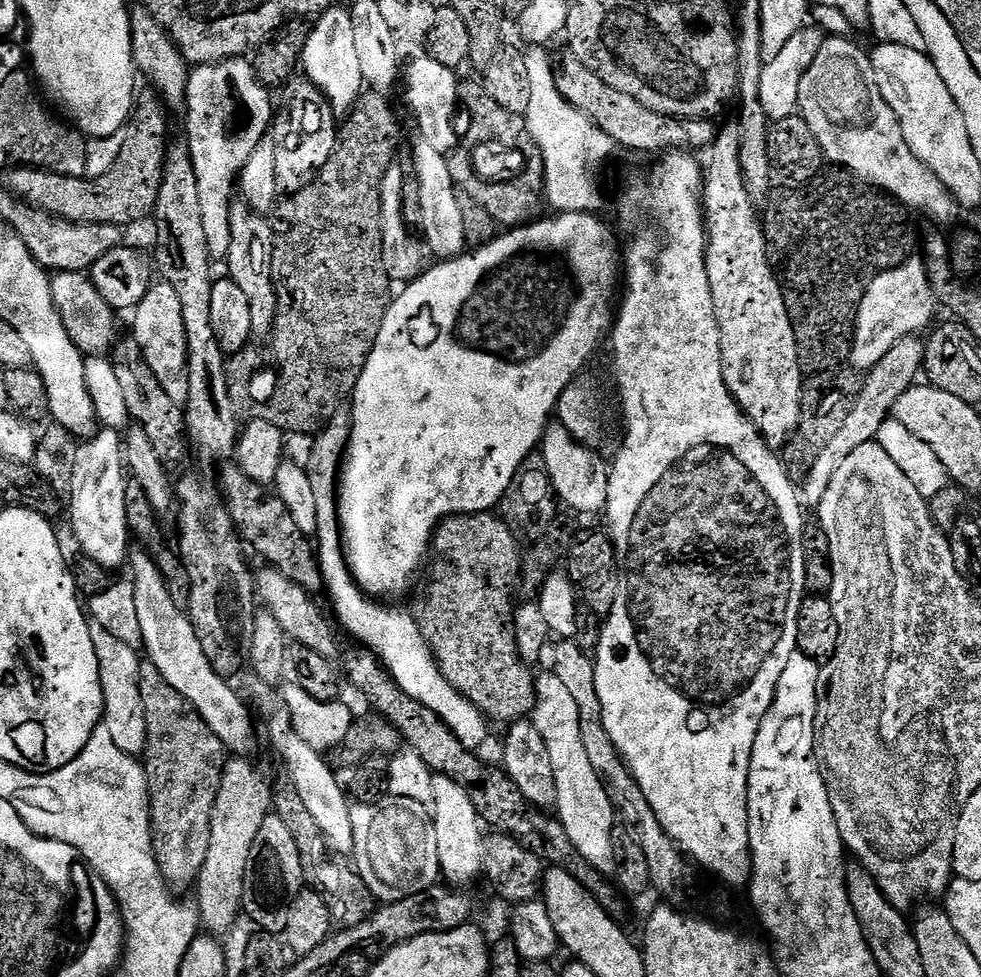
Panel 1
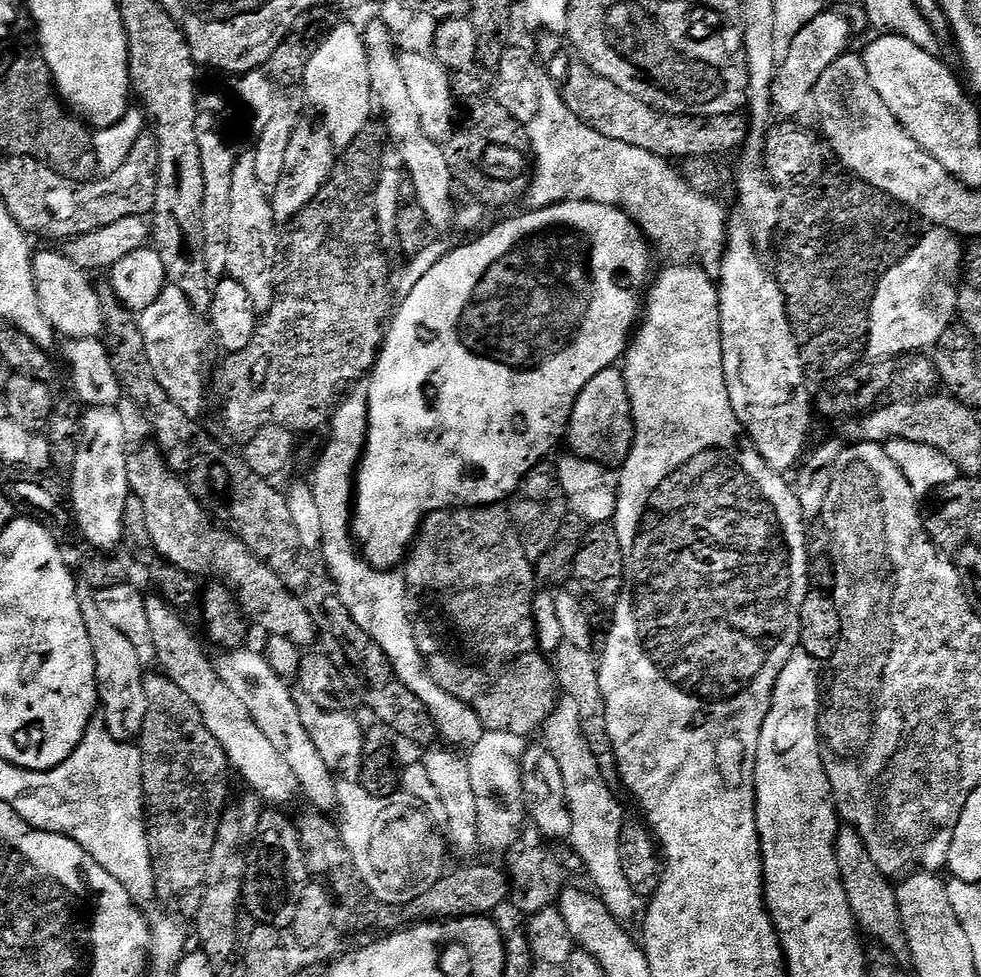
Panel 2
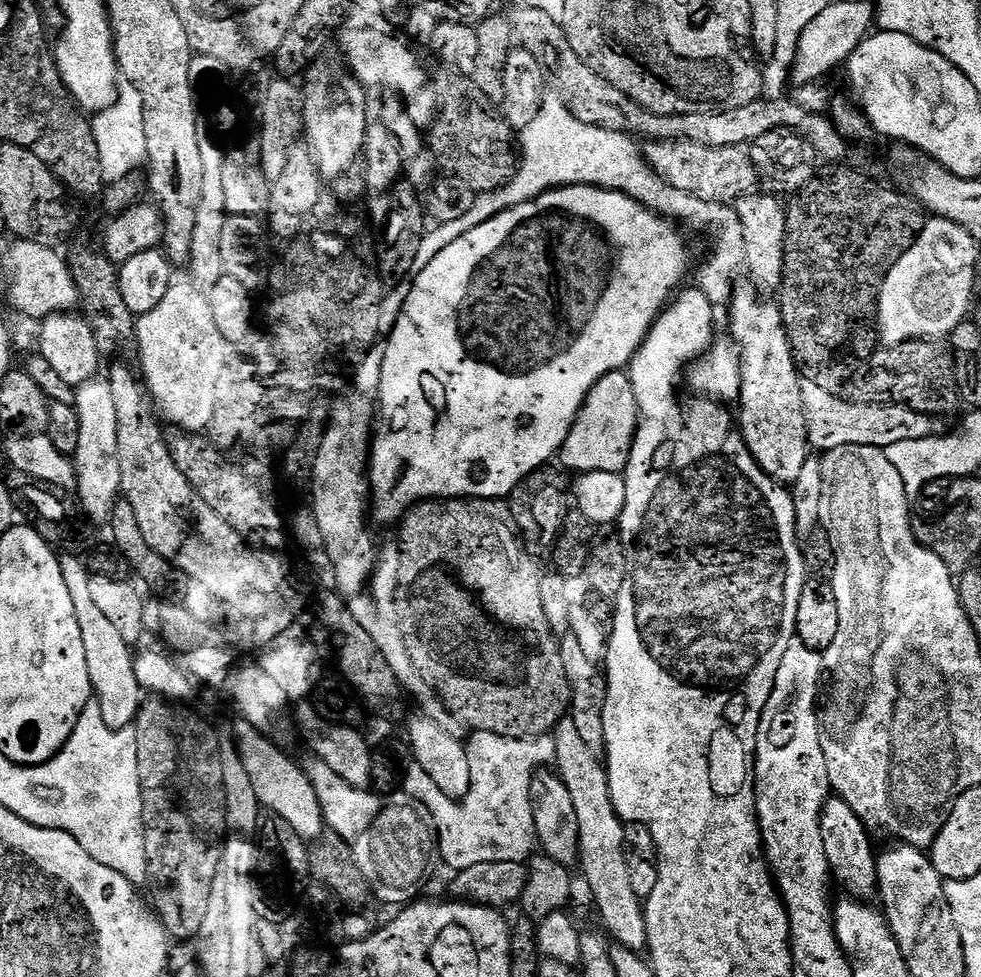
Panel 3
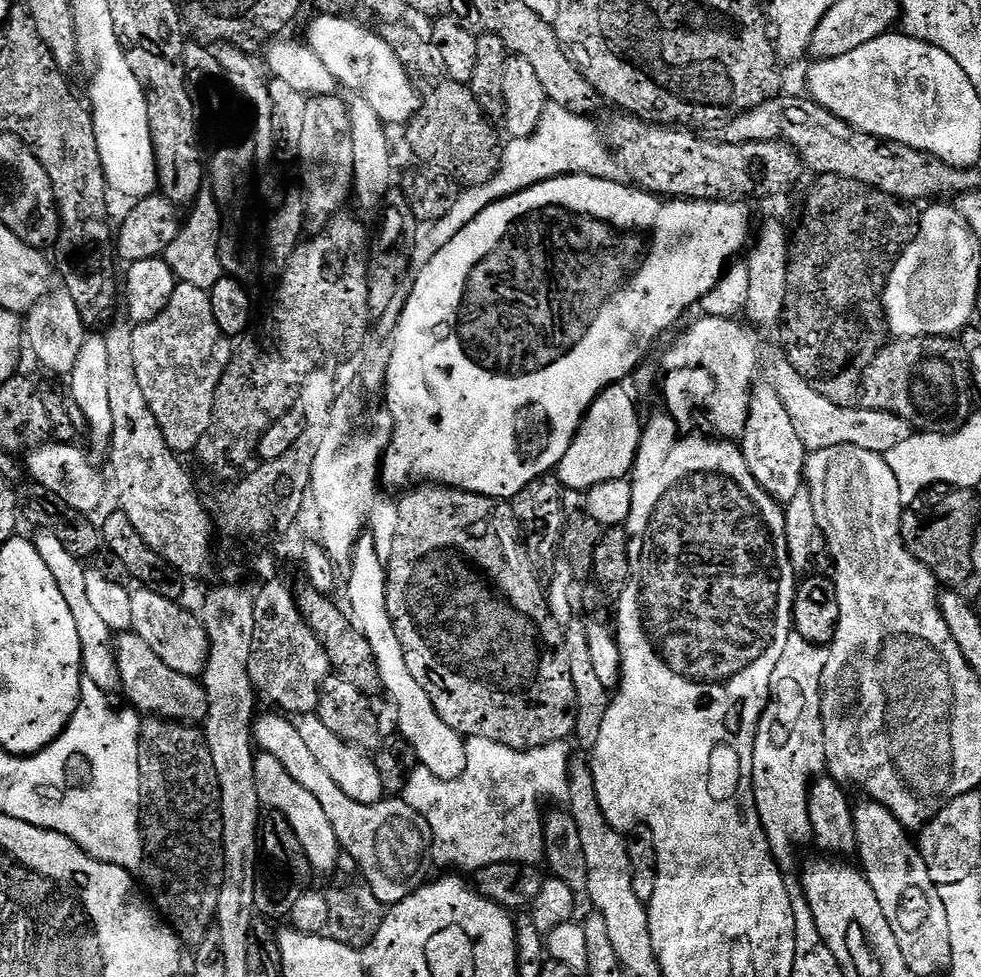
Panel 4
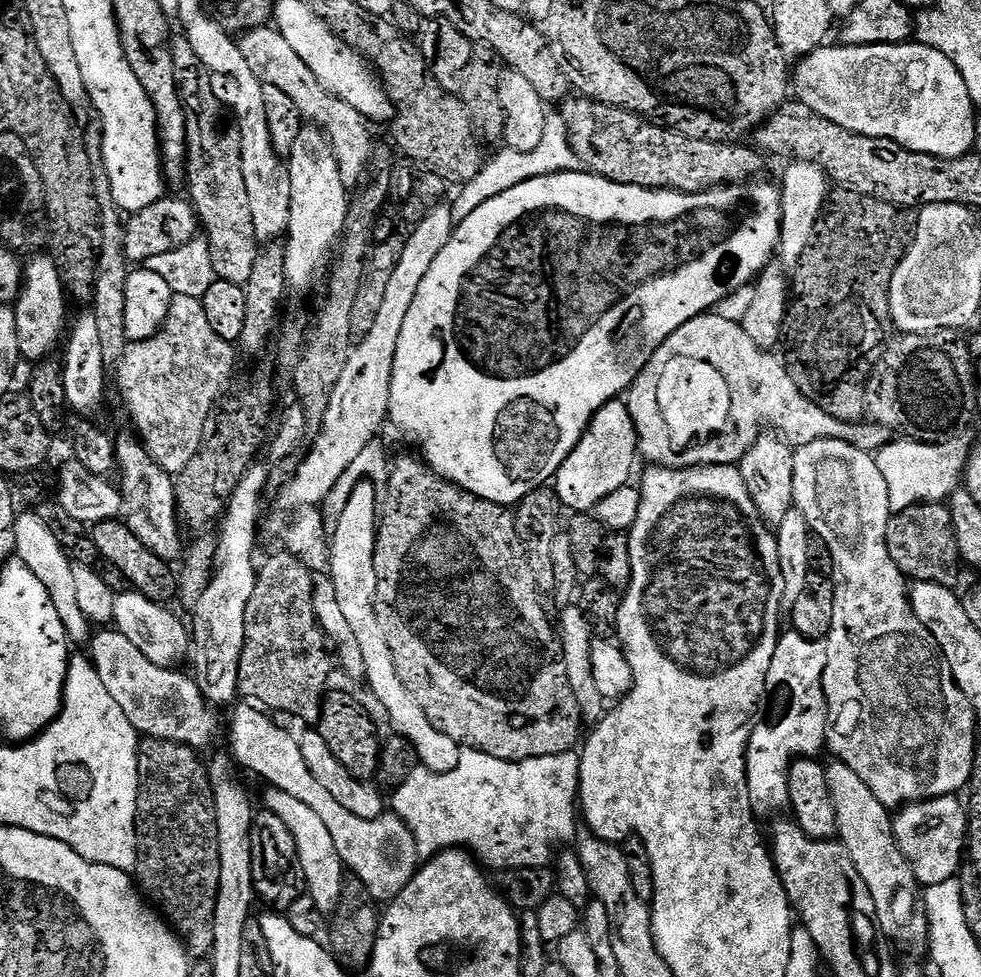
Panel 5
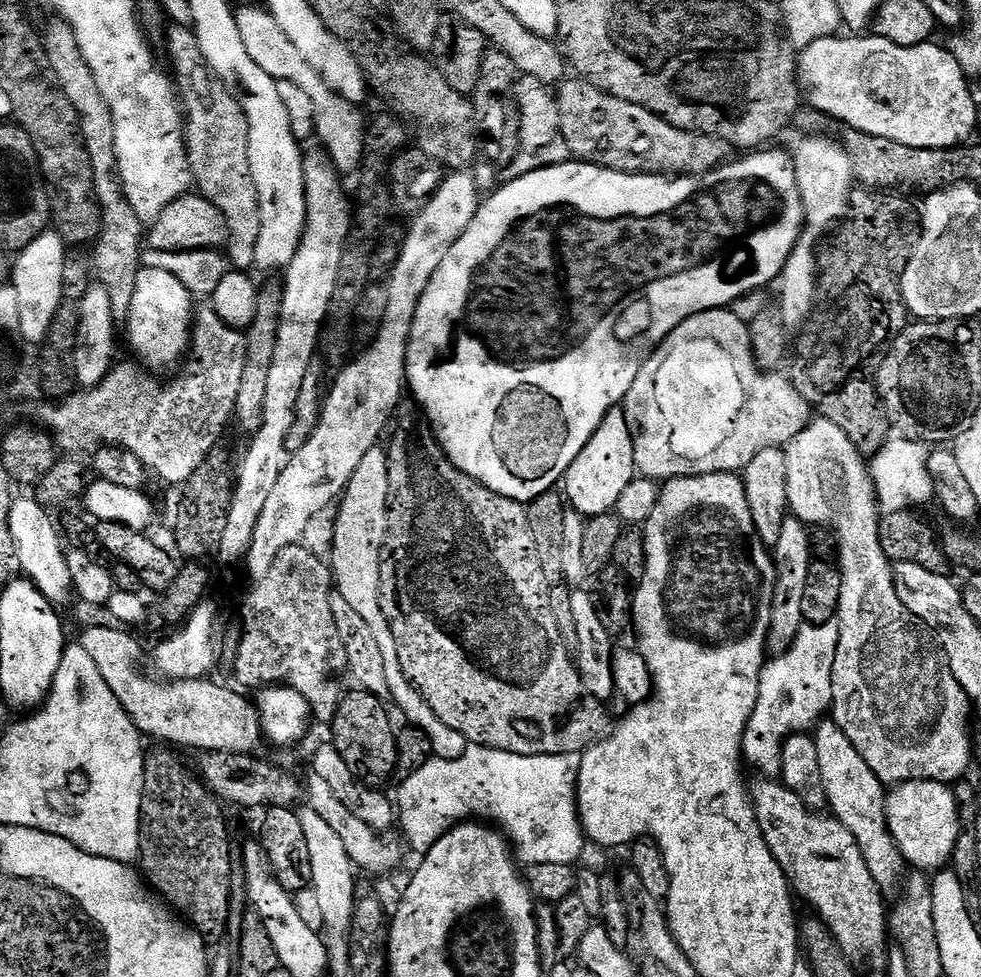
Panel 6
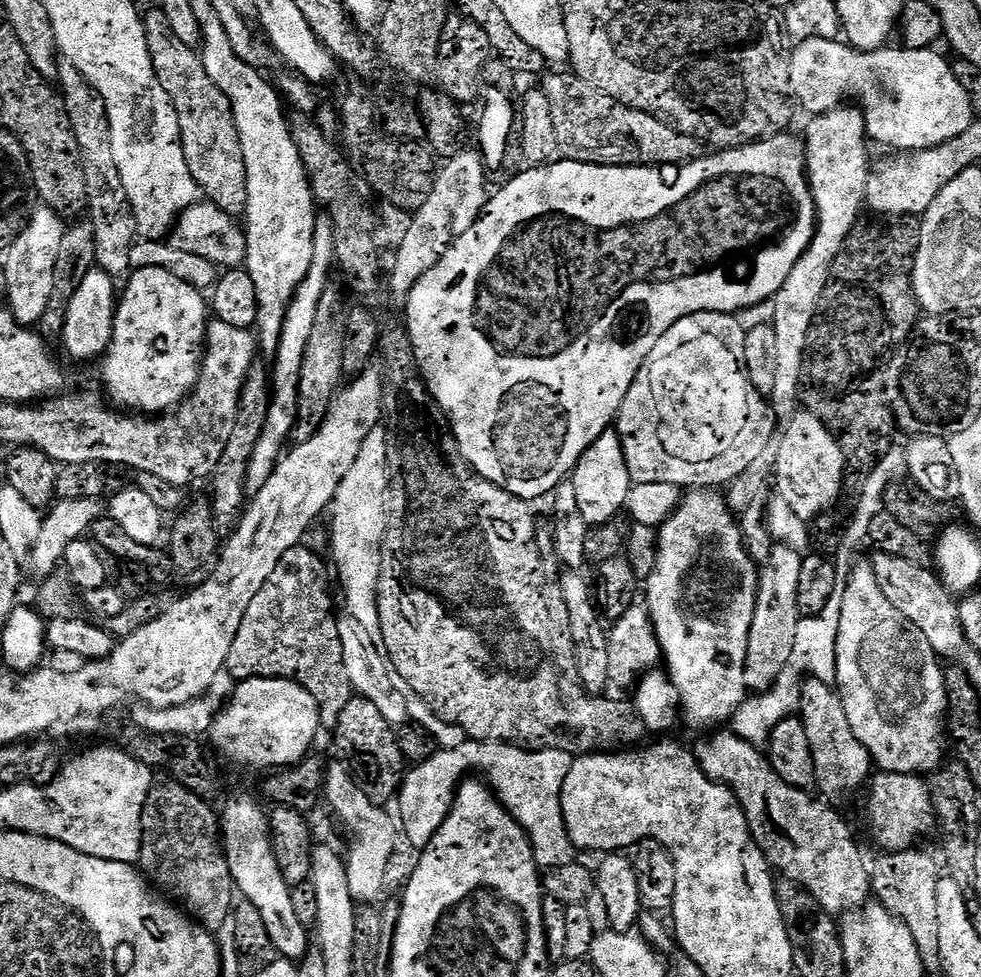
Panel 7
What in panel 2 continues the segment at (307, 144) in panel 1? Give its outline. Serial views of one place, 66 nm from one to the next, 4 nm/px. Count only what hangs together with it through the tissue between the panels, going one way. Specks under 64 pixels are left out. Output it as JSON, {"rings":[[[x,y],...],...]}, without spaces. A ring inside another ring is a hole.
{"rings":[[[300,122],[293,130],[293,136],[286,151],[285,169],[282,170],[281,180],[270,192],[273,218],[277,225],[287,225],[296,219],[296,215],[307,204],[314,202],[322,186],[329,183],[332,169],[336,166],[337,157],[334,155],[332,139],[328,137],[327,132],[319,127],[316,128]]]}

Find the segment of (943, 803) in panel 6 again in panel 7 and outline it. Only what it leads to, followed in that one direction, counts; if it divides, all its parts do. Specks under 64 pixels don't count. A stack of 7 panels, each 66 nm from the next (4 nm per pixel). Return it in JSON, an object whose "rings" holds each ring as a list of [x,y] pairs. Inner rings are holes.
{"rings":[[[880,772],[871,777],[867,785],[868,828],[872,836],[884,847],[885,853],[907,852],[919,836],[937,827],[935,806],[932,804],[932,790],[924,784],[919,775],[898,774],[897,772]]]}

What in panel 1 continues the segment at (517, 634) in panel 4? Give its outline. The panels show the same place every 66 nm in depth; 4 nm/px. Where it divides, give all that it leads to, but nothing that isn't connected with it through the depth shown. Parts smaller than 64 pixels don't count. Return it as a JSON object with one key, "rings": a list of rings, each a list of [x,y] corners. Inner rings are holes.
{"rings":[[[475,512],[465,516],[449,516],[448,519],[440,521],[436,527],[436,534],[432,538],[431,555],[436,555],[436,561],[432,564],[433,580],[424,588],[420,596],[420,605],[414,608],[416,624],[420,628],[426,643],[432,651],[446,682],[450,682],[454,690],[465,696],[474,706],[481,709],[489,721],[506,720],[513,722],[531,717],[532,711],[536,709],[536,676],[533,669],[524,663],[524,659],[518,654],[516,645],[515,618],[513,613],[518,607],[518,589],[521,581],[521,557],[522,548],[516,536],[506,526],[506,522],[499,515],[492,512]]]}

